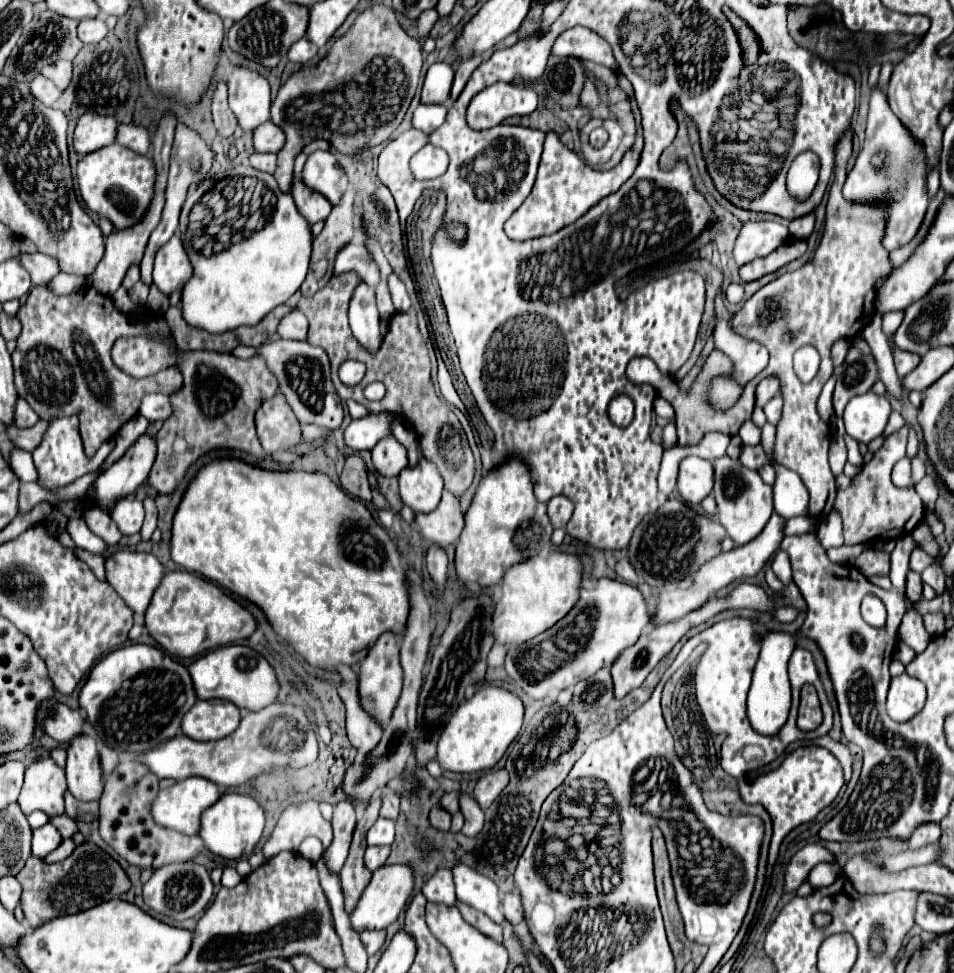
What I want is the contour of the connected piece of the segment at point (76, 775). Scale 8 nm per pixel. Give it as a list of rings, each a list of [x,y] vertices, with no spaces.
[[[88,733],[76,735],[66,749],[66,781],[68,791],[80,801],[100,799],[104,777],[98,757],[96,739]]]

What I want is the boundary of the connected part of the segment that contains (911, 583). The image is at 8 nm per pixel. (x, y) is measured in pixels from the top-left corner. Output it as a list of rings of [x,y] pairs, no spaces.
[[[908,571],[906,595],[908,595],[910,603],[918,603],[918,601],[922,601],[922,579],[920,579],[918,573],[910,573],[910,571]]]

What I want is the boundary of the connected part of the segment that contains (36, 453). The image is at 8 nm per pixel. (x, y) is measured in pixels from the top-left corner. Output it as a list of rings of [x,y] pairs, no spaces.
[[[64,417],[64,419],[54,419],[48,427],[48,433],[44,435],[44,441],[32,451],[34,457],[34,465],[40,473],[40,483],[48,489],[56,489],[56,487],[64,487],[72,481],[76,481],[78,477],[94,471],[92,459],[86,457],[84,447],[82,447],[82,439],[78,433],[78,417]]]

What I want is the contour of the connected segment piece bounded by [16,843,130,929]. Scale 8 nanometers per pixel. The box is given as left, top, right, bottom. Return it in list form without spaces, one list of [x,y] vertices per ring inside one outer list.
[[[94,843],[78,845],[74,853],[60,863],[44,863],[40,857],[30,857],[16,879],[24,887],[20,905],[32,929],[40,927],[48,919],[96,907],[130,889],[130,881],[122,867]]]

